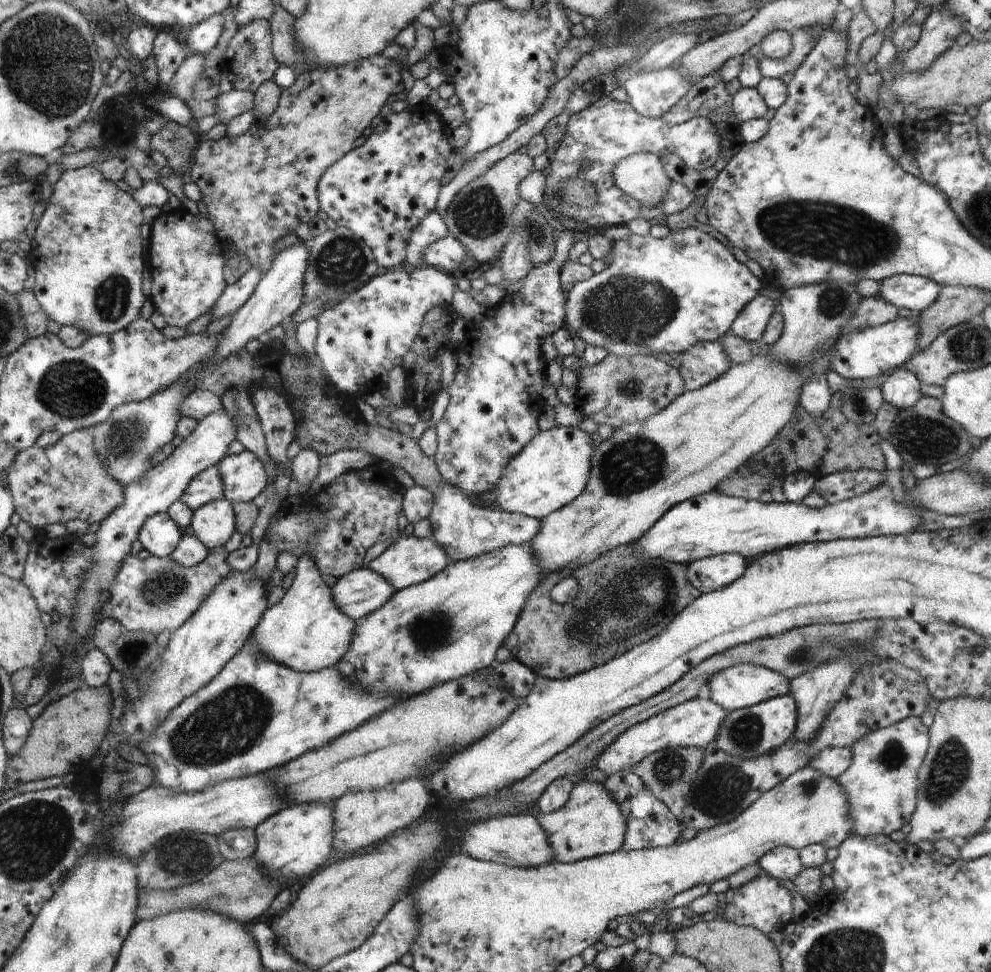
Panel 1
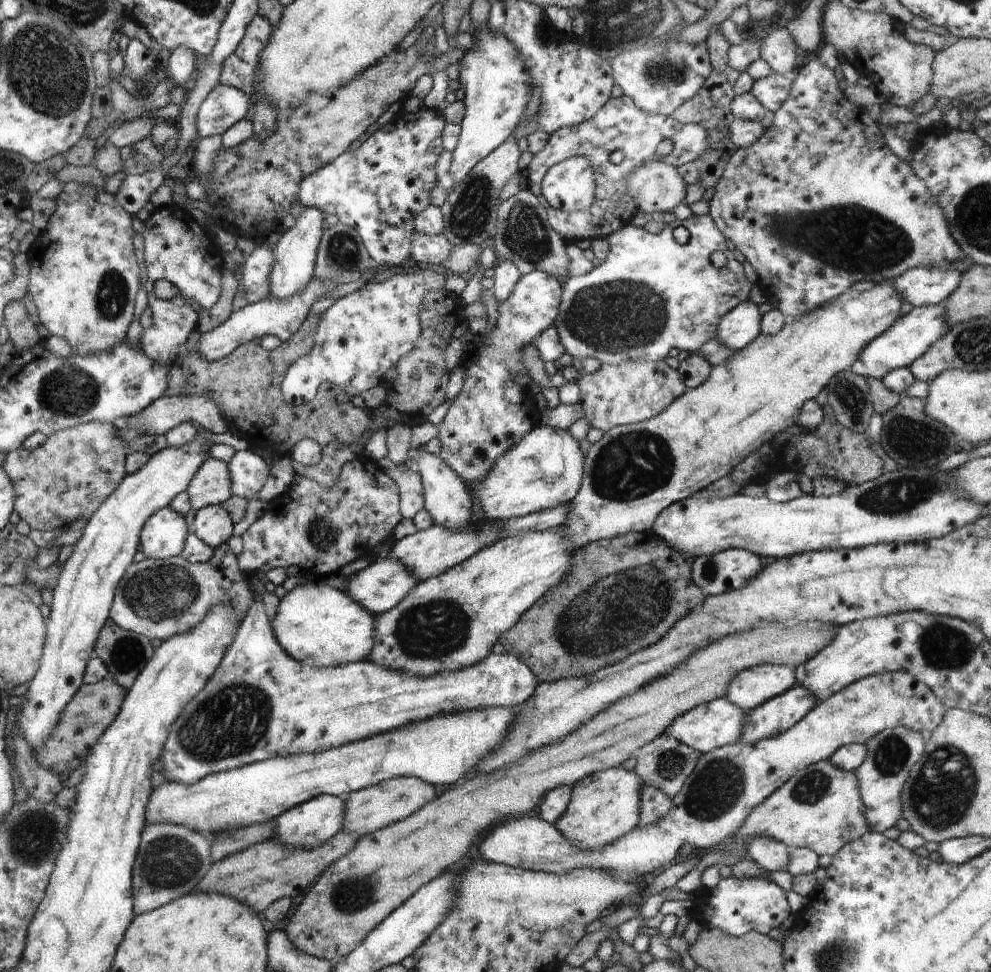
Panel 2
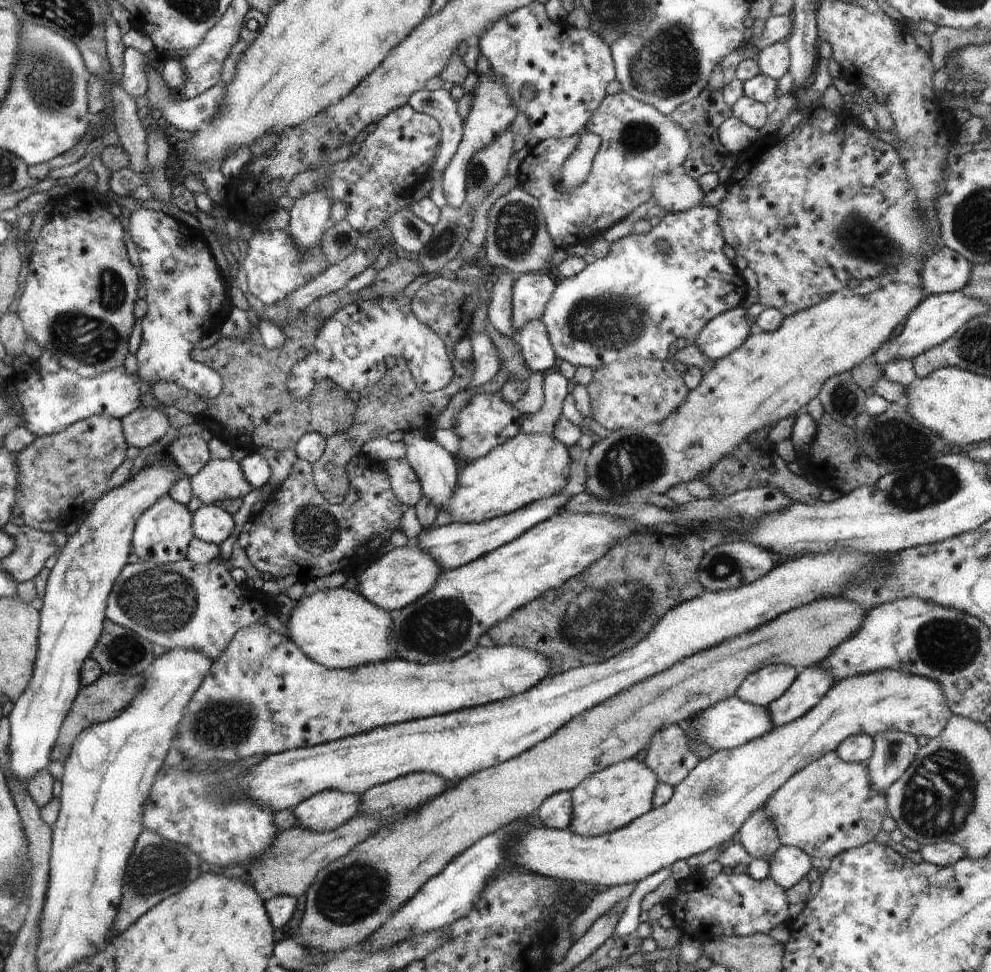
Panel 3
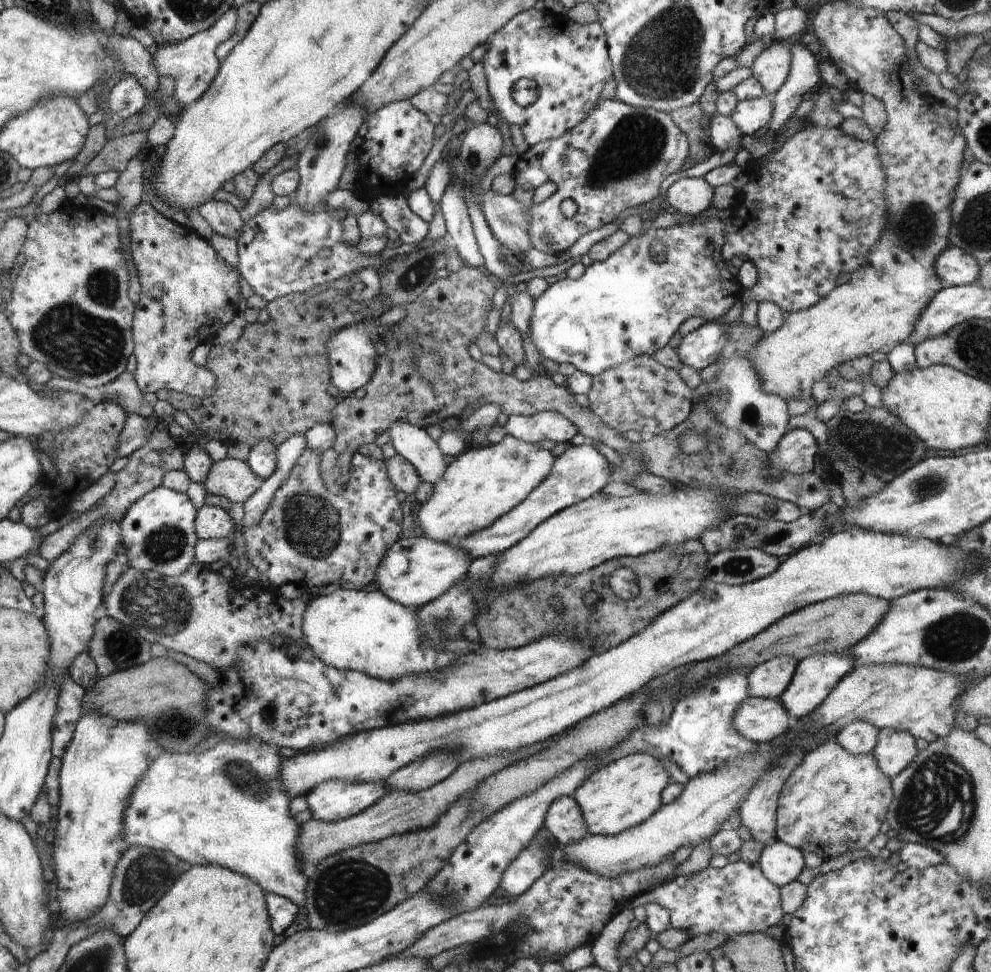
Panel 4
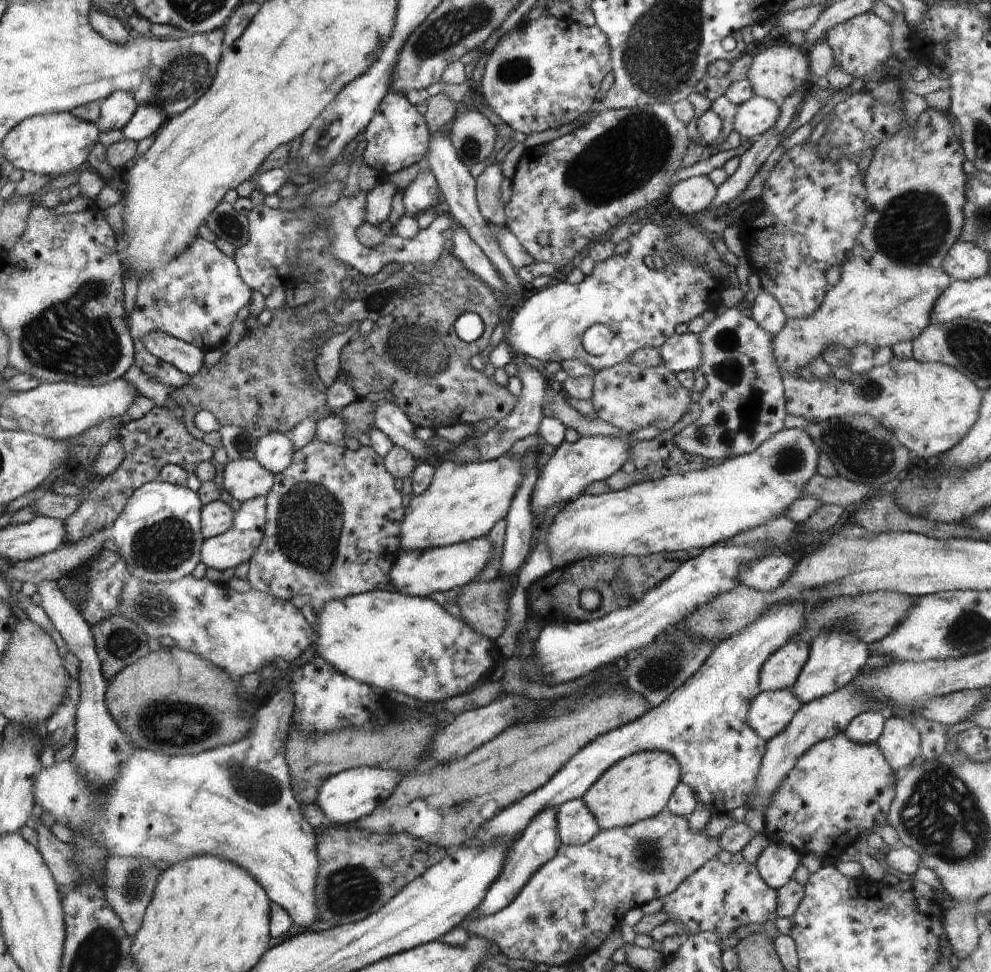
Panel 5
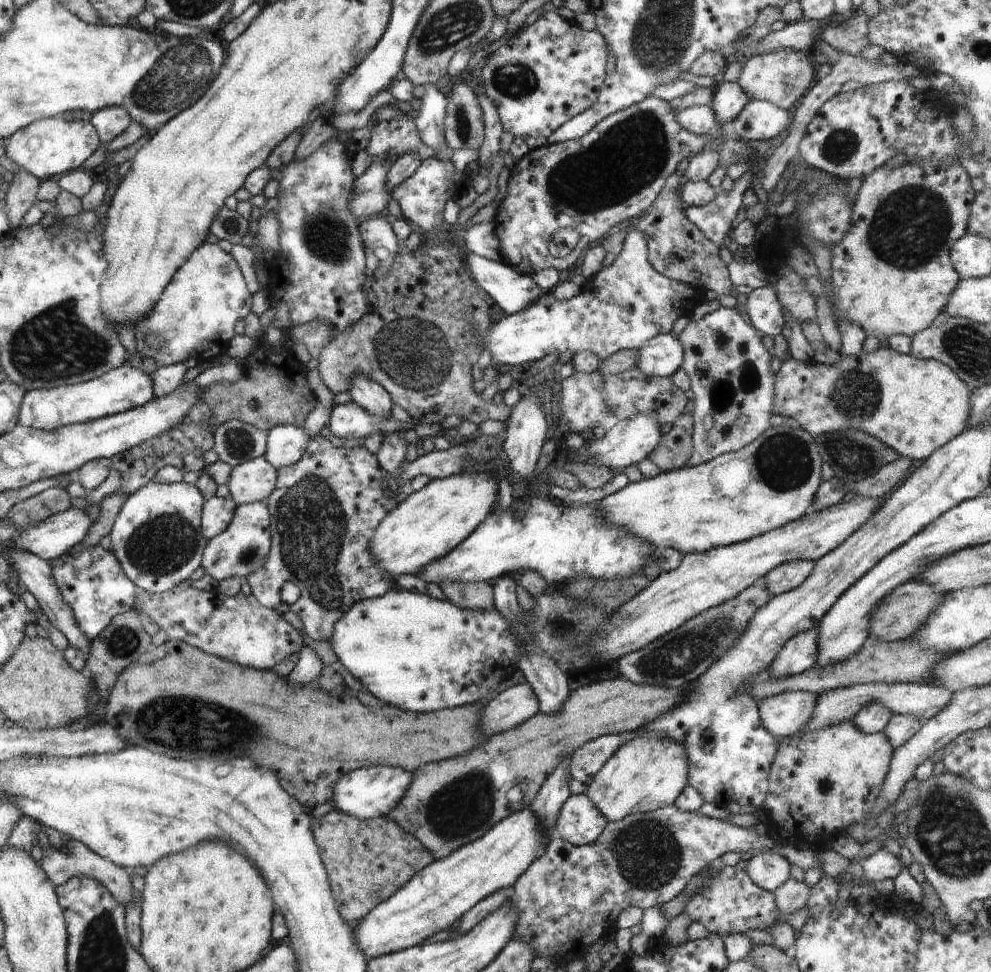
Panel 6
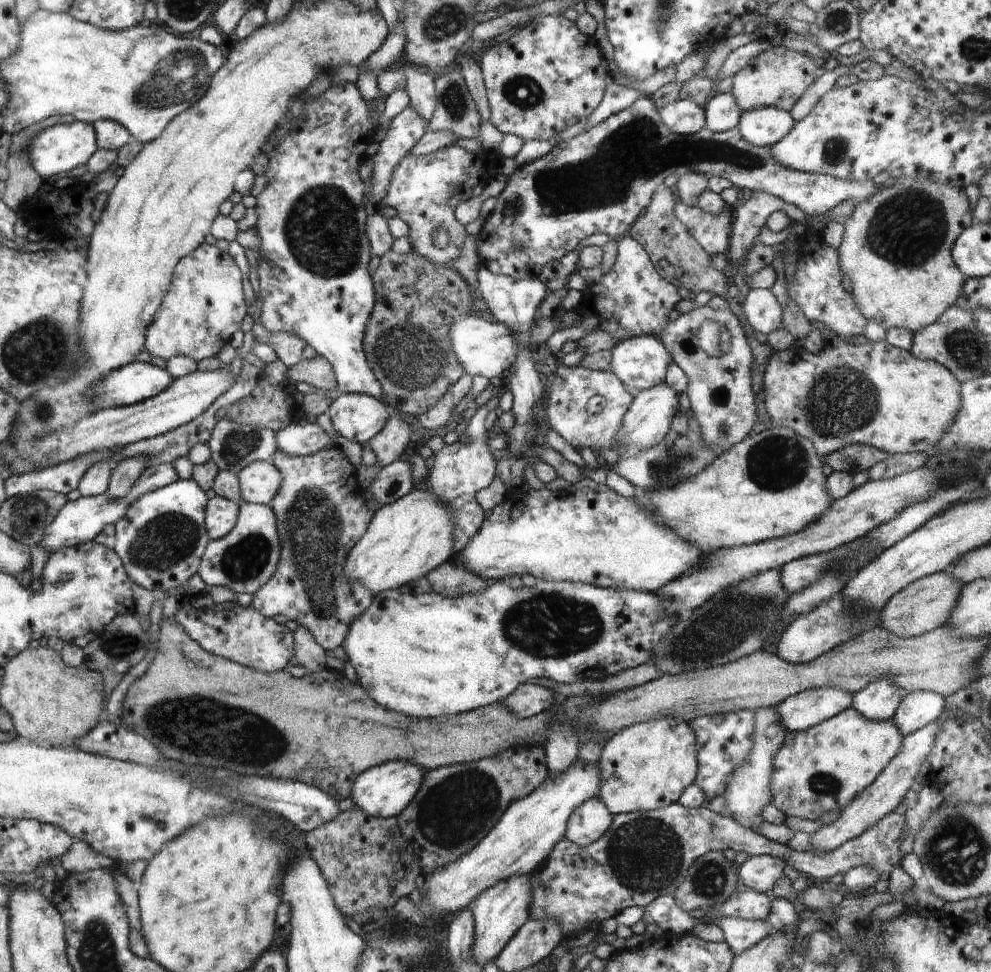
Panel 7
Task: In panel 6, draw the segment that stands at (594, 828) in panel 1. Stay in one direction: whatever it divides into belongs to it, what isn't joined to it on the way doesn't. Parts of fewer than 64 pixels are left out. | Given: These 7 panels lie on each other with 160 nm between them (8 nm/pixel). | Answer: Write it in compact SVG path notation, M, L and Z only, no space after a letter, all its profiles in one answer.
M632 734L604 763L586 795L607 821L619 821L632 813L647 813L672 805L688 782L688 767L682 744L669 738Z

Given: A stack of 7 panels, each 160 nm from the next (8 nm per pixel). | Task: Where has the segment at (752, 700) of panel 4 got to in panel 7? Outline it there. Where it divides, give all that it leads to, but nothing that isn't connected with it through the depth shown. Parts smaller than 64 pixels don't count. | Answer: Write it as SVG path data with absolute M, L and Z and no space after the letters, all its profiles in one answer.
M836 687L808 689L785 698L776 708L786 732L802 732L851 706L852 695Z

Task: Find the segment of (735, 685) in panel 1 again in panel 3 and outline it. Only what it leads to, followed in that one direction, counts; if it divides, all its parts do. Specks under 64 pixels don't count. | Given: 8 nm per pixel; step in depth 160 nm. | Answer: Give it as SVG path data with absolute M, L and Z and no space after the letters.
M770 663L750 674L740 684L735 696L743 702L758 707L767 707L781 698L798 676L799 670L789 665Z

